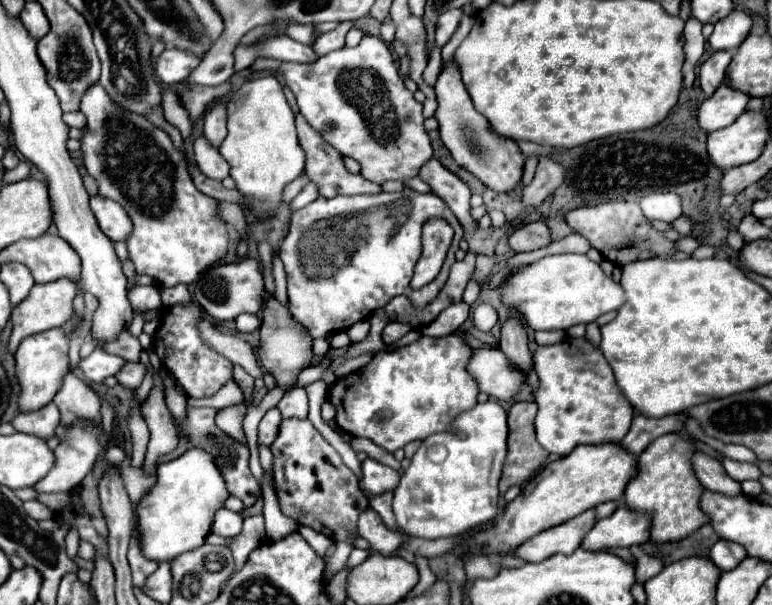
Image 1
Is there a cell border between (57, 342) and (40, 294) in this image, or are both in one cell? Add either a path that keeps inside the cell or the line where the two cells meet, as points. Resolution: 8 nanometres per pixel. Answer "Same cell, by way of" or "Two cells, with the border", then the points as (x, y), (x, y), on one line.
Two cells, with the border (14, 353), (25, 338), (39, 332), (63, 327)

